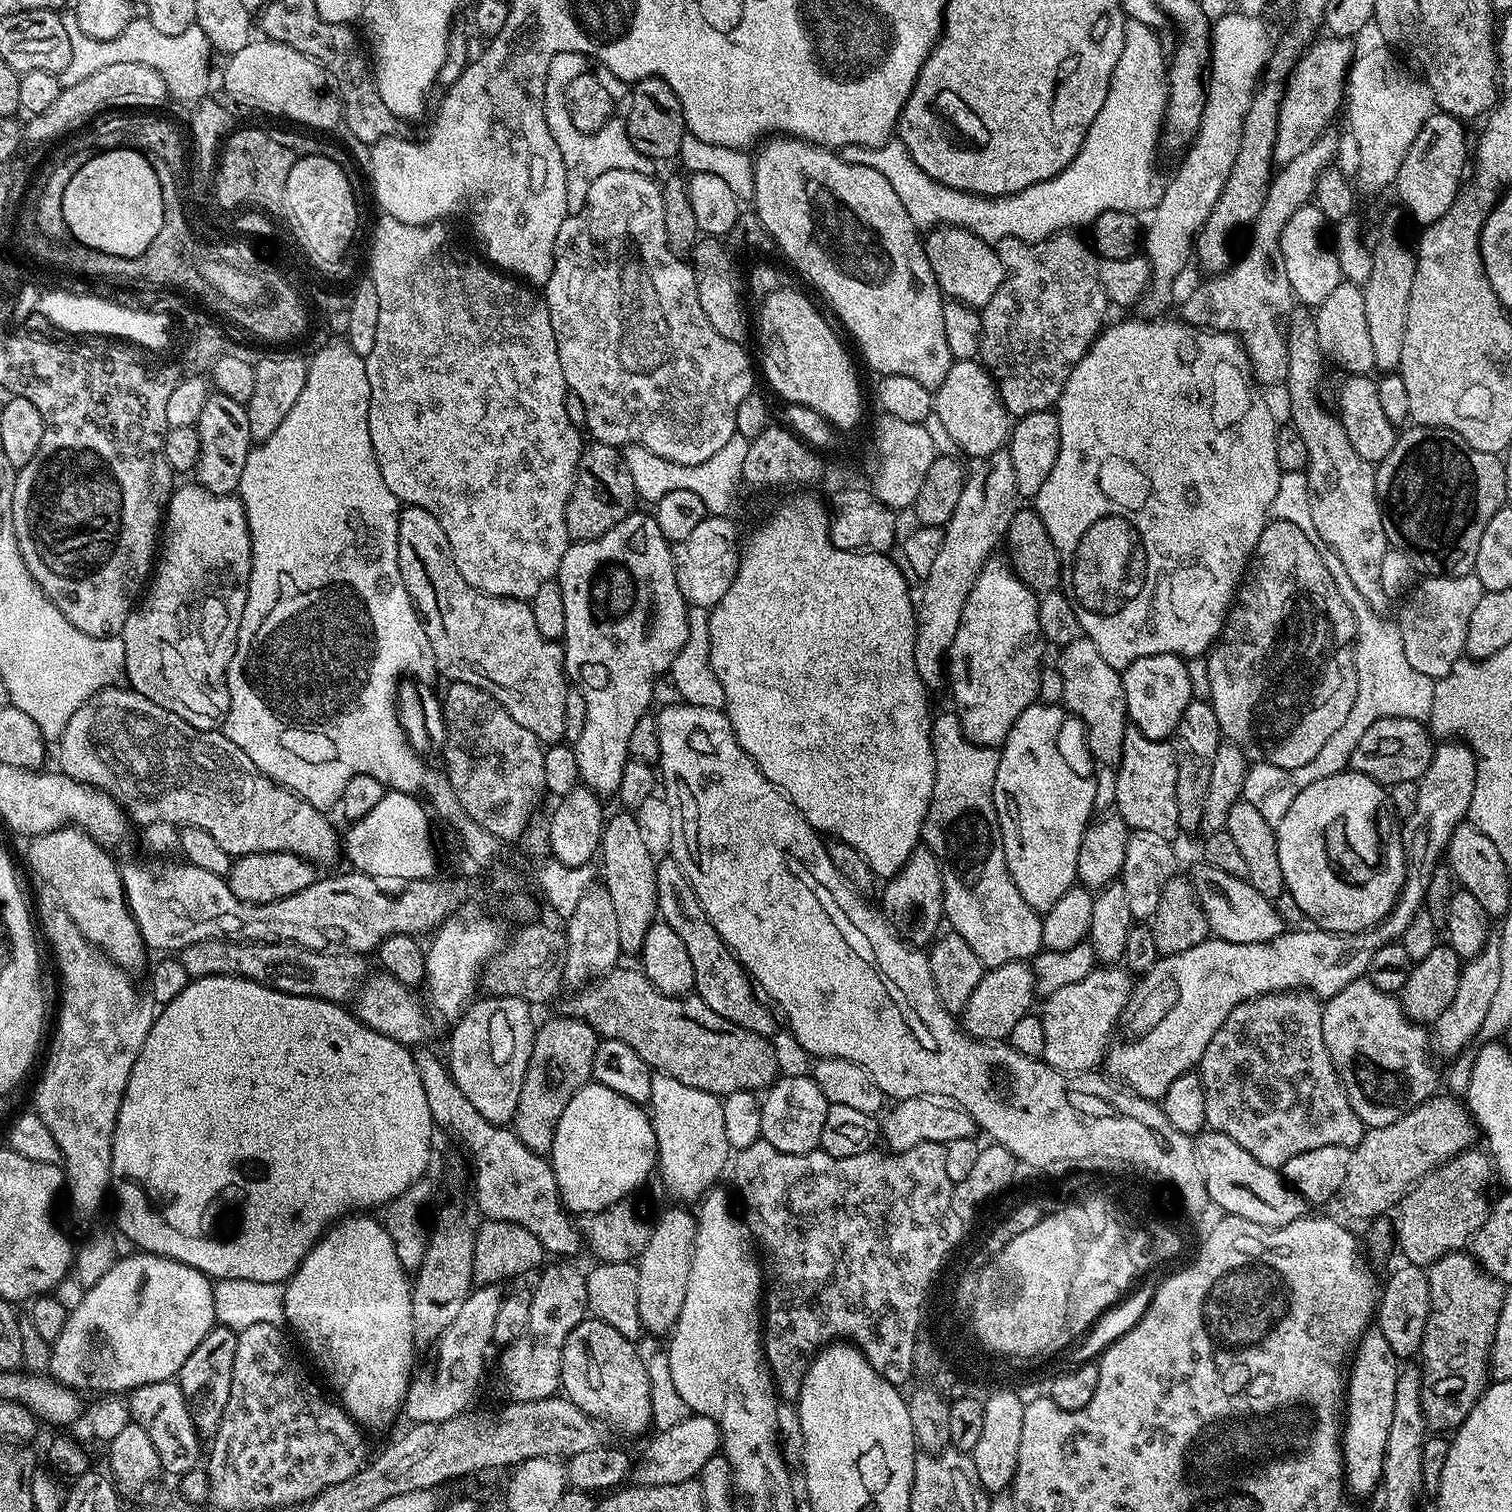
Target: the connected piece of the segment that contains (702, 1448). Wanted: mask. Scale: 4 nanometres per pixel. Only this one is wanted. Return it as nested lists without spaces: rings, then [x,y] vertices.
[[[690,1414],[678,1422],[678,1426],[670,1426],[670,1430],[659,1430],[655,1435],[645,1446],[644,1457],[631,1465],[630,1480],[633,1485],[670,1486],[697,1479],[702,1466],[706,1466],[706,1462],[710,1462],[710,1458],[721,1451],[718,1426],[705,1416]]]

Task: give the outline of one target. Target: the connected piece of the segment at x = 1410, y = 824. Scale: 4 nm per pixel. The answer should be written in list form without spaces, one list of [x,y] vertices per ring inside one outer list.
[[[1440,742],[1433,747],[1430,766],[1418,781],[1418,807],[1414,809],[1414,814],[1406,817],[1400,829],[1406,866],[1400,898],[1374,927],[1367,928],[1365,932],[1347,934],[1323,930],[1285,930],[1272,940],[1249,944],[1209,938],[1198,942],[1198,946],[1190,946],[1190,950],[1182,950],[1182,954],[1161,956],[1151,970],[1143,973],[1144,984],[1135,985],[1132,997],[1128,999],[1128,1005],[1124,1008],[1124,1021],[1119,1029],[1118,1039],[1106,1053],[1106,1065],[1108,1064],[1109,1070],[1113,1072],[1111,1075],[1121,1076],[1129,1089],[1138,1090],[1139,1095],[1147,1100],[1159,1101],[1166,1094],[1166,1090],[1170,1090],[1170,1082],[1174,1082],[1174,1078],[1178,1078],[1184,1072],[1193,1071],[1199,1065],[1202,1054],[1206,1054],[1206,1046],[1210,1046],[1210,1038],[1218,1034],[1230,1010],[1234,1010],[1242,1002],[1264,996],[1268,992],[1290,992],[1300,989],[1311,992],[1317,998],[1327,998],[1350,986],[1350,982],[1361,979],[1367,973],[1370,958],[1374,958],[1374,950],[1403,941],[1406,926],[1410,926],[1410,922],[1414,922],[1414,918],[1424,908],[1424,899],[1430,890],[1430,878],[1436,867],[1445,859],[1454,830],[1458,825],[1465,823],[1470,798],[1474,794],[1475,781],[1476,753],[1467,743]]]

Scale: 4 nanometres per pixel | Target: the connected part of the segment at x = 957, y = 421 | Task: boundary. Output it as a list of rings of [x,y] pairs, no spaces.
[[[979,359],[953,360],[950,374],[946,374],[942,386],[935,389],[934,410],[938,417],[942,418],[942,423],[946,426],[946,433],[950,434],[961,453],[964,451],[968,456],[983,458],[1005,447],[1010,435],[1010,417],[1008,411],[1004,409],[1003,402],[1000,401],[1000,391],[997,390],[996,383]]]

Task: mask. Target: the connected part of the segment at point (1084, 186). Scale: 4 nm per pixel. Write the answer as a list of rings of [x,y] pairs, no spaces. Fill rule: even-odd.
[[[1125,19],[1124,45],[1118,57],[1118,66],[1114,66],[1114,74],[1110,78],[1110,90],[1106,94],[1106,102],[1102,102],[1102,110],[1098,110],[1098,118],[1090,122],[1090,130],[1078,150],[1078,154],[1054,178],[1030,186],[1021,192],[1009,196],[972,196],[968,192],[959,192],[939,184],[930,178],[914,162],[899,139],[893,138],[881,148],[863,148],[862,146],[846,146],[839,149],[838,155],[848,164],[870,166],[878,170],[894,186],[898,198],[906,206],[906,214],[915,222],[917,229],[931,230],[937,226],[964,228],[989,242],[998,242],[1002,238],[1018,238],[1025,242],[1047,240],[1050,236],[1063,233],[1065,230],[1076,230],[1079,224],[1091,226],[1098,214],[1106,214],[1106,210],[1131,212],[1151,210],[1162,198],[1165,177],[1160,177],[1156,169],[1156,147],[1162,144],[1164,111],[1168,105],[1168,64],[1166,52],[1160,45],[1155,31],[1137,20]]]

